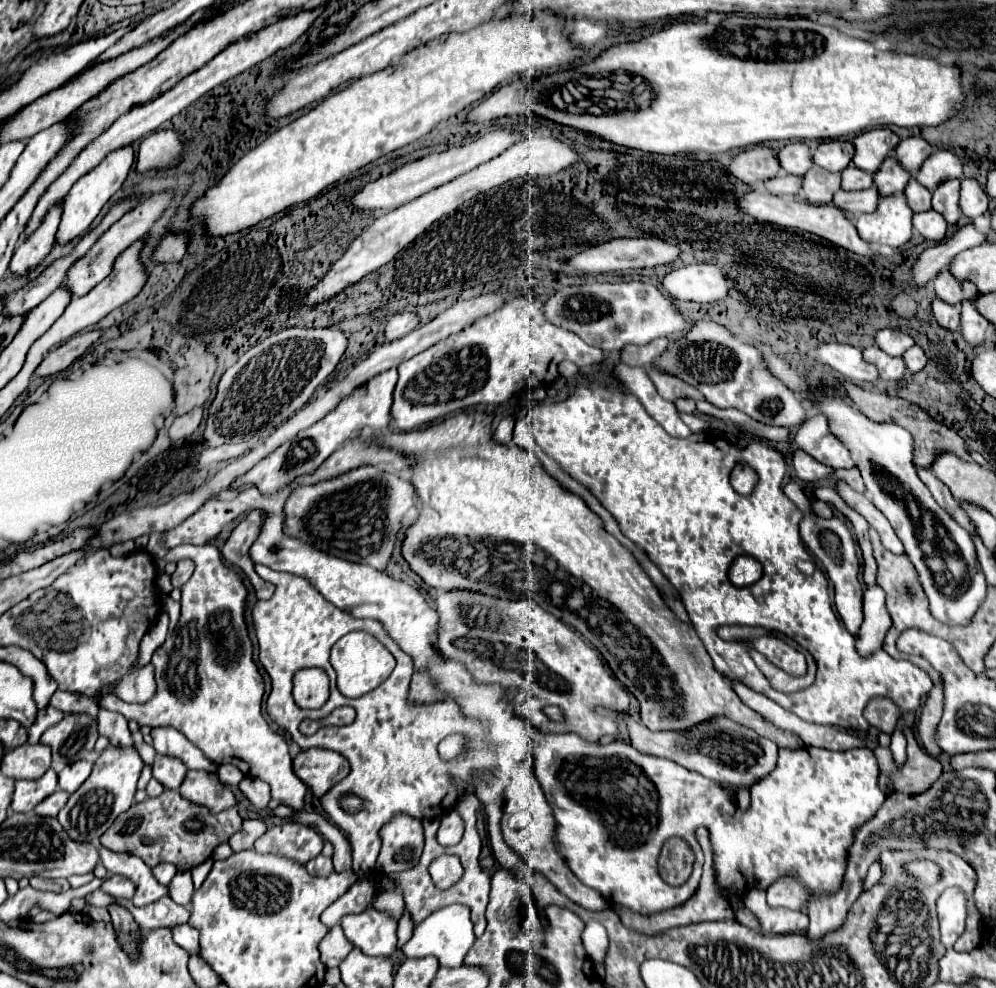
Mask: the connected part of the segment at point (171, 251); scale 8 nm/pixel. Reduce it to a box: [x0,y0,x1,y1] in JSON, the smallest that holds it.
[152,234,188,264]

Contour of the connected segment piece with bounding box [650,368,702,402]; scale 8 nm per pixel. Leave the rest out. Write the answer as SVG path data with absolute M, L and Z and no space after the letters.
M650 368L650 378L652 378L658 394L660 394L664 400L674 402L674 400L684 398L684 396L686 396L686 398L692 398L692 400L700 400L700 398L702 398L702 394L700 394L696 388L692 388L692 386L688 386L686 382L680 382L678 378L672 378L672 376L656 370L656 368Z

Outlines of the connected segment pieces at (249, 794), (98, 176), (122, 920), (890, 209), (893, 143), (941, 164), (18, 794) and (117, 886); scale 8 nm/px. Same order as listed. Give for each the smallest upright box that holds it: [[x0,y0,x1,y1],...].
[[240,776,270,808],[56,146,134,246],[108,904,138,954],[858,194,912,246],[852,128,900,172],[918,150,962,190],[12,768,58,812],[102,876,136,900]]

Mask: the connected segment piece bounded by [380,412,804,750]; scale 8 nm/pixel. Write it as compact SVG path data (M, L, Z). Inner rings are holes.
M462 412L444 418L442 422L424 428L424 430L412 430L412 432L392 432L388 436L380 436L380 442L384 446L392 446L394 450L402 450L404 454L416 454L418 464L414 468L412 484L416 486L424 508L416 524L408 528L404 544L402 544L402 556L408 560L410 568L422 576L422 580L428 586L434 586L438 590L450 590L450 588L466 588L476 590L484 594L492 594L496 598L508 598L508 600L520 600L520 598L532 598L544 610L560 618L568 626L576 626L576 632L580 632L590 644L594 644L600 654L606 658L608 666L614 670L616 678L636 696L640 702L640 720L650 730L690 730L690 726L698 726L700 722L708 722L712 718L730 718L732 722L738 722L742 726L748 726L760 736L770 738L780 748L798 750L802 740L790 732L778 730L764 718L760 718L754 710L750 710L746 704L740 702L736 692L730 688L728 680L720 676L718 670L714 670L714 664L710 662L708 652L704 650L702 640L698 638L696 630L680 622L672 610L660 600L660 592L652 584L652 580L644 574L638 560L612 536L606 534L602 528L600 518L584 504L582 498L570 494L564 490L554 478L550 478L540 462L520 450L518 446L502 446L496 444L490 438L490 426L492 416L484 412ZM494 562L494 576L484 576L492 570ZM612 618L626 618L638 632L642 632L648 640L652 650L660 656L660 662L666 666L666 670L672 674L672 690L678 690L678 694L666 694L666 692L646 692L644 688L638 688L624 672L624 664L632 664L634 660L618 658L618 644L608 646L606 642L612 642L616 638L606 636L604 624L612 624Z

